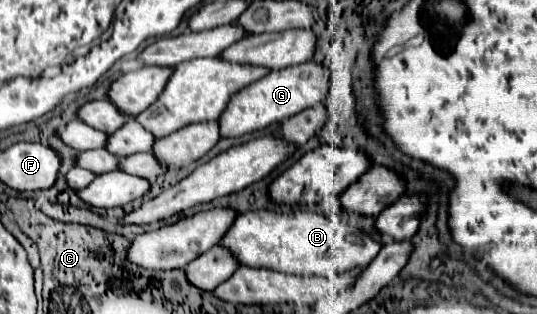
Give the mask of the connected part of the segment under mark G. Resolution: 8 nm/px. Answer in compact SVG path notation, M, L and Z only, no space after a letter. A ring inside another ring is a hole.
M307 61L291 65L279 71L271 71L267 77L247 85L241 93L233 95L227 109L219 117L221 137L241 137L253 131L261 131L273 123L281 123L295 113L301 113L327 99L331 89L331 69L323 63Z

